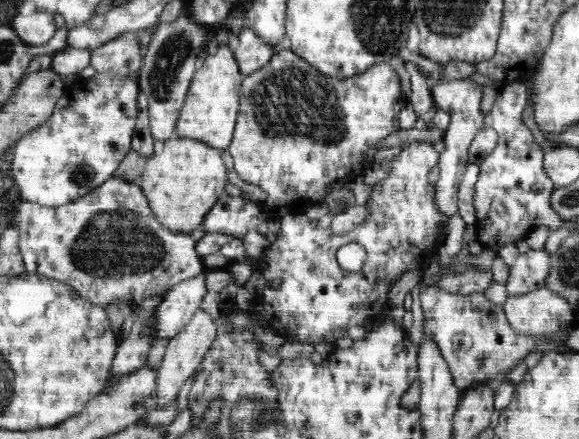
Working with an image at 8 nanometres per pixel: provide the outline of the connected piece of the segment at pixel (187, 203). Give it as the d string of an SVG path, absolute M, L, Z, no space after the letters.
M177 136L164 143L161 154L149 156L139 182L164 226L189 234L202 224L204 215L226 192L226 166L221 151L203 141Z

